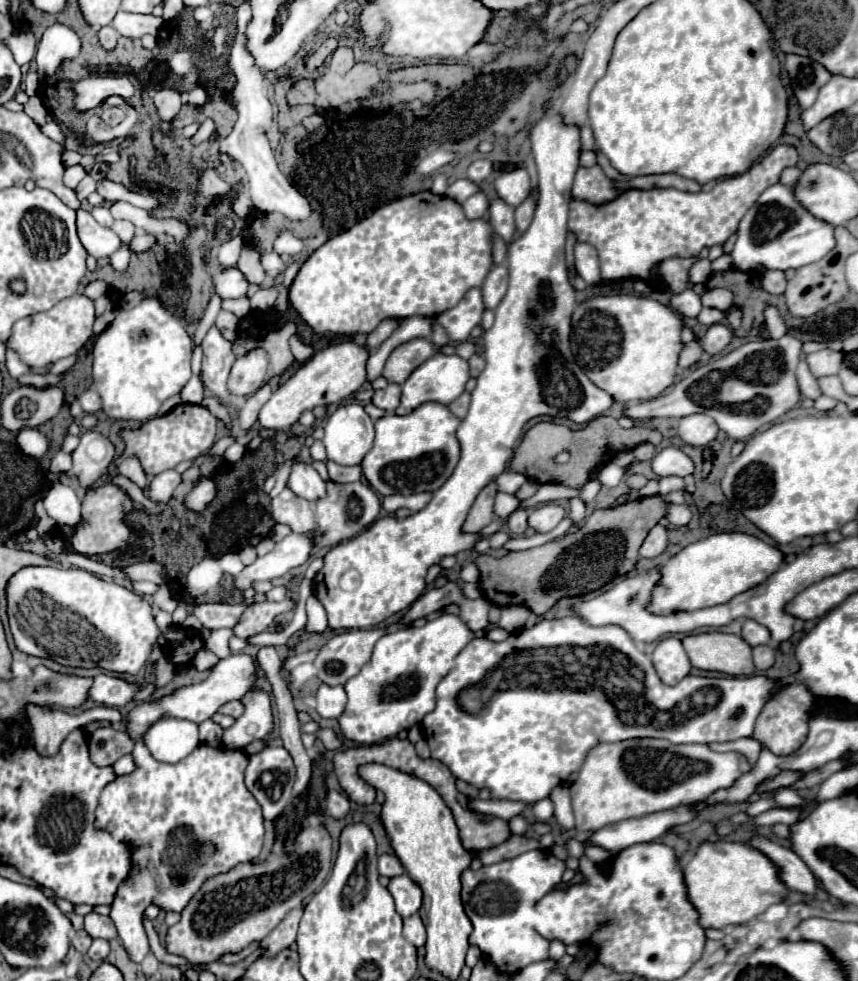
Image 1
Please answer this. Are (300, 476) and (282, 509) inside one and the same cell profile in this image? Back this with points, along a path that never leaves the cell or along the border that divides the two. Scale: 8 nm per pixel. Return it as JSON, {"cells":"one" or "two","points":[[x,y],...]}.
{"cells":"two","points":[[288,486],[289,489],[291,489],[291,491],[295,493],[295,495],[298,495],[303,499],[307,499],[307,501],[313,503]]}

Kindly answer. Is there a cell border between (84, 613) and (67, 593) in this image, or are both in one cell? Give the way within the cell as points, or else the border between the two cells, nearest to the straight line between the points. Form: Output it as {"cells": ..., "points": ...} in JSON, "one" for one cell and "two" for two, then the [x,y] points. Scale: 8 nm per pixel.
{"cells":"one","points":[[76,604]]}

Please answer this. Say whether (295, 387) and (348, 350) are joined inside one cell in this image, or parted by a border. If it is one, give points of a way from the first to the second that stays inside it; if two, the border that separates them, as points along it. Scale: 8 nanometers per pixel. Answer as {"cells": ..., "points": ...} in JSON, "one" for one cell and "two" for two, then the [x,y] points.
{"cells":"one","points":[[318,385]]}

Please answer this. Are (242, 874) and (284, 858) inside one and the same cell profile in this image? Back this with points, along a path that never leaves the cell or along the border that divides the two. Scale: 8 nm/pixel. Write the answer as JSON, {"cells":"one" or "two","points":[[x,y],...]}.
{"cells":"one","points":[[263,869]]}

